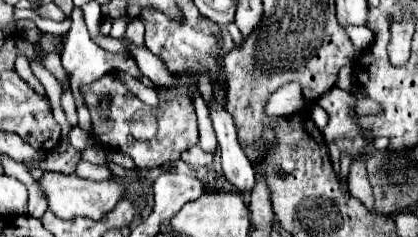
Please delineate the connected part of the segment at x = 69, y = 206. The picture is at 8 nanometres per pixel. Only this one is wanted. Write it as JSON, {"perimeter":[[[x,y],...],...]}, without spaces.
{"perimeter":[[[45,171],[43,177],[37,183],[39,183],[39,187],[45,193],[49,209],[59,219],[75,219],[75,217],[101,219],[123,197],[121,185],[115,183],[113,179],[107,179],[107,181],[89,181],[89,179],[81,179],[77,175],[65,175],[65,173],[55,173],[55,171]]]}

